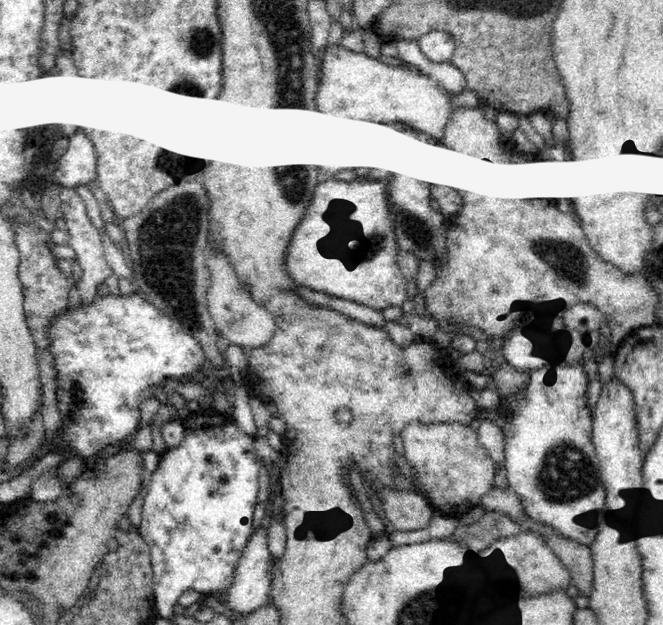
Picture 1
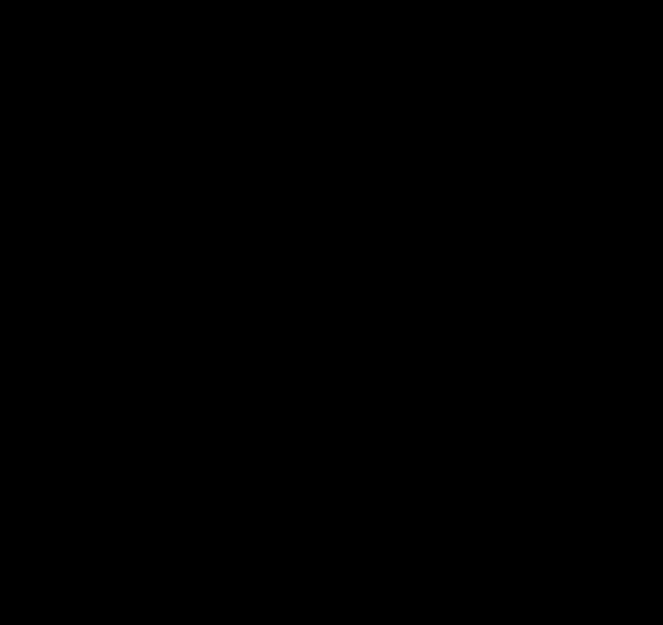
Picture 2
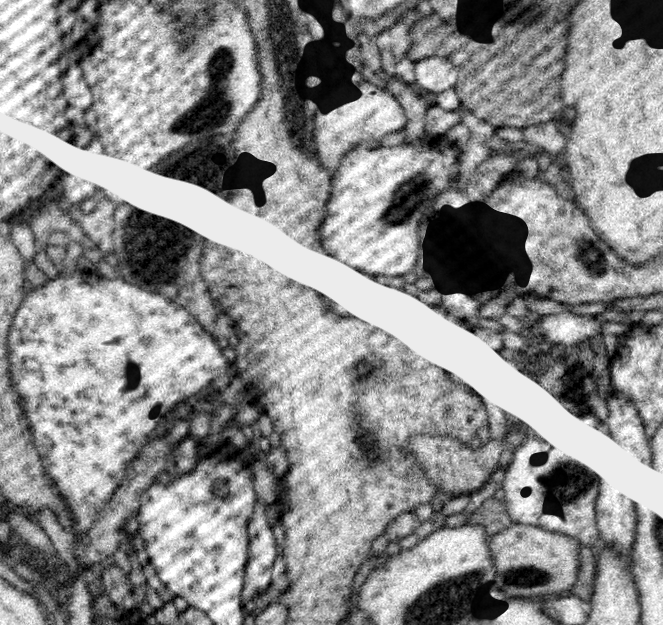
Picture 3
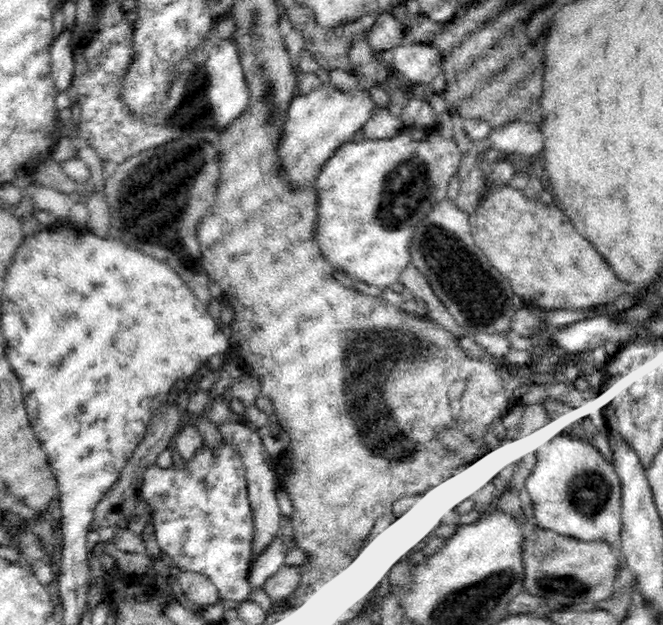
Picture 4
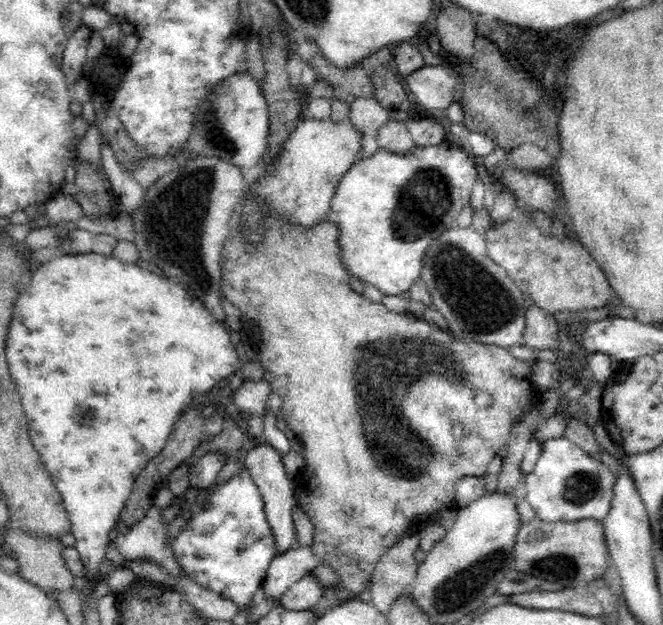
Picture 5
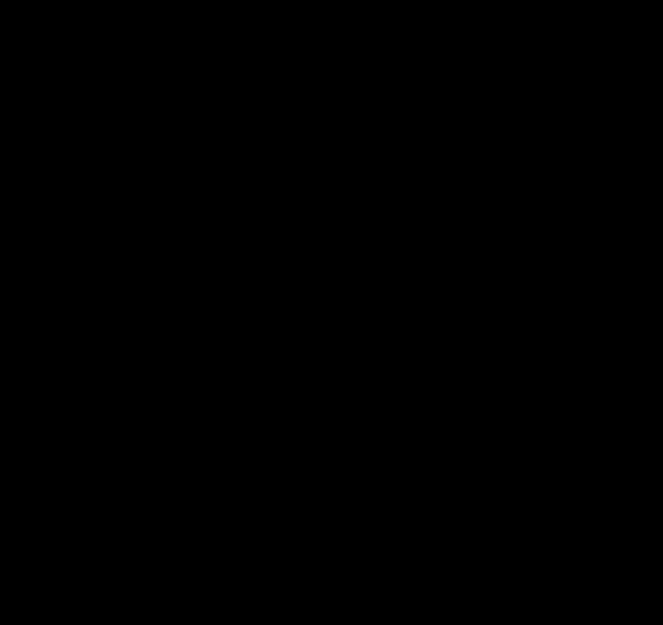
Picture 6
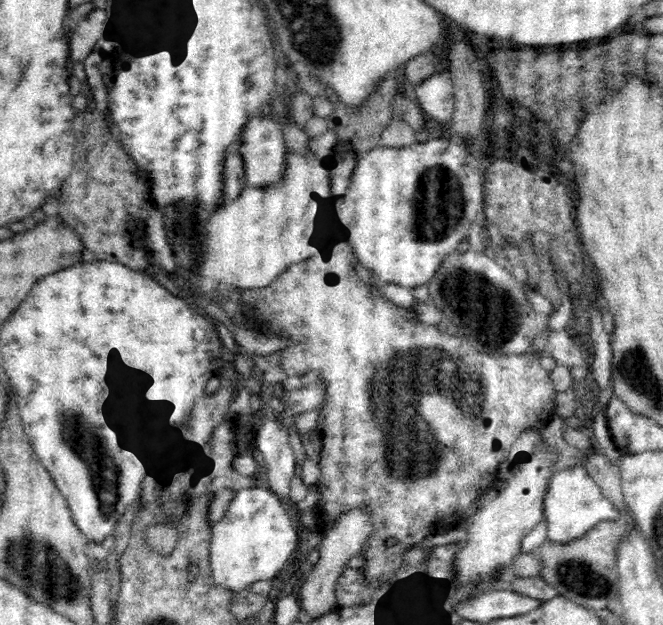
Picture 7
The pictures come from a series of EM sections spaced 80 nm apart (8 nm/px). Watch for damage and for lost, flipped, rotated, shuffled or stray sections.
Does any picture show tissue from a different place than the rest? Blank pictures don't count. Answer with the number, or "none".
none

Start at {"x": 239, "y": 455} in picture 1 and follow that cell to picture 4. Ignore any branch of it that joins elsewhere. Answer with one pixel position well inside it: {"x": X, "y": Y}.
{"x": 201, "y": 515}

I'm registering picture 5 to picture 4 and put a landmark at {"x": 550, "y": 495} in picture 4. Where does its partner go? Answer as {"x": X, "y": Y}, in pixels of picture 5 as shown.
{"x": 540, "y": 482}

